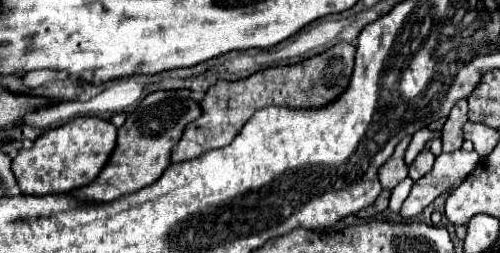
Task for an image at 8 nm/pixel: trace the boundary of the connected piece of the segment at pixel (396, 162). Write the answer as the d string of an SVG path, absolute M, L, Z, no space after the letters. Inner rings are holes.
M411 136L409 140L401 140L395 148L395 152L389 156L389 160L379 168L379 182L385 190L393 190L393 186L397 186L401 180L405 180L405 162L403 162L403 156L405 156L405 150L411 142Z

